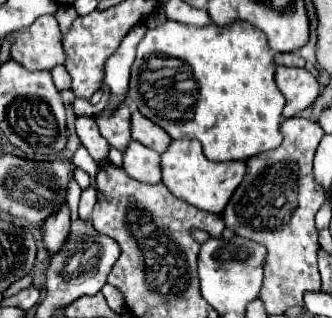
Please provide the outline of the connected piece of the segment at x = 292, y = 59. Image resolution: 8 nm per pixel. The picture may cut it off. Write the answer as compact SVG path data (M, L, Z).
M276 53L274 59L278 65L292 65L292 67L304 67L304 59L298 53Z

